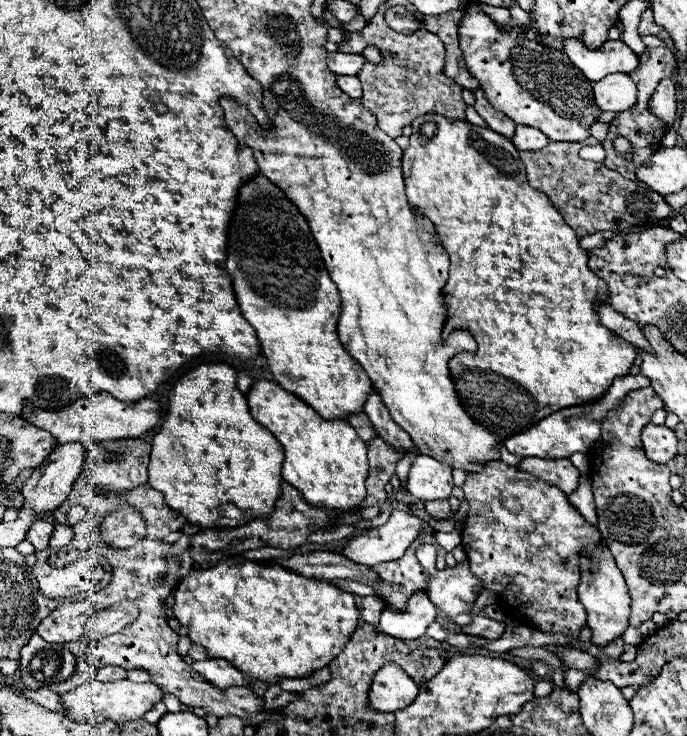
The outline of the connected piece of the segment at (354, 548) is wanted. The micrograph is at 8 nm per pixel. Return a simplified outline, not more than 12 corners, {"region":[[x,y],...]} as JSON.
{"region":[[395,510],[341,554],[365,566],[399,560],[423,526]]}

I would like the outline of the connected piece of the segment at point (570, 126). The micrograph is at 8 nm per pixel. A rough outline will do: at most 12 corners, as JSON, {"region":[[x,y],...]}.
{"region":[[477,4],[459,44],[489,104],[553,142],[599,120],[563,52],[503,32]]}

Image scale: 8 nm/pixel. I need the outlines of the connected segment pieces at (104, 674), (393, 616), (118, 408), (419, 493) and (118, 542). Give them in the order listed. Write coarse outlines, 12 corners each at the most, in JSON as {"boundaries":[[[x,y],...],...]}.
{"boundaries":[[[103,666],[95,676],[99,682],[115,682],[127,678],[127,670]],[[425,592],[407,612],[385,608],[379,626],[401,640],[421,638],[437,620]],[[107,392],[29,422],[59,444],[141,438],[163,416],[157,400]],[[417,456],[405,488],[421,502],[447,500],[451,466]],[[133,506],[109,514],[101,536],[113,548],[143,540],[145,522]]]}

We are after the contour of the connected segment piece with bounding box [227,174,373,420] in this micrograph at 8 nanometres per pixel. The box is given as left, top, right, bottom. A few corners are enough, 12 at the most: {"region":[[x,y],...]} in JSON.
{"region":[[263,174],[227,272],[275,382],[323,420],[373,384],[339,344],[339,290]]}

